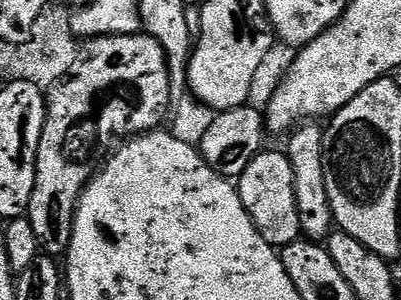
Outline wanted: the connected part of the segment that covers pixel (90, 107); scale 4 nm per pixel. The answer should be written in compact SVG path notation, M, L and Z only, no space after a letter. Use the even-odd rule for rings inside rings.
M148 33L92 37L80 46L72 72L47 93L35 191L27 214L42 254L57 259L68 253L77 204L81 192L98 172L101 149L154 132L161 116L169 112L167 59L163 47Z

